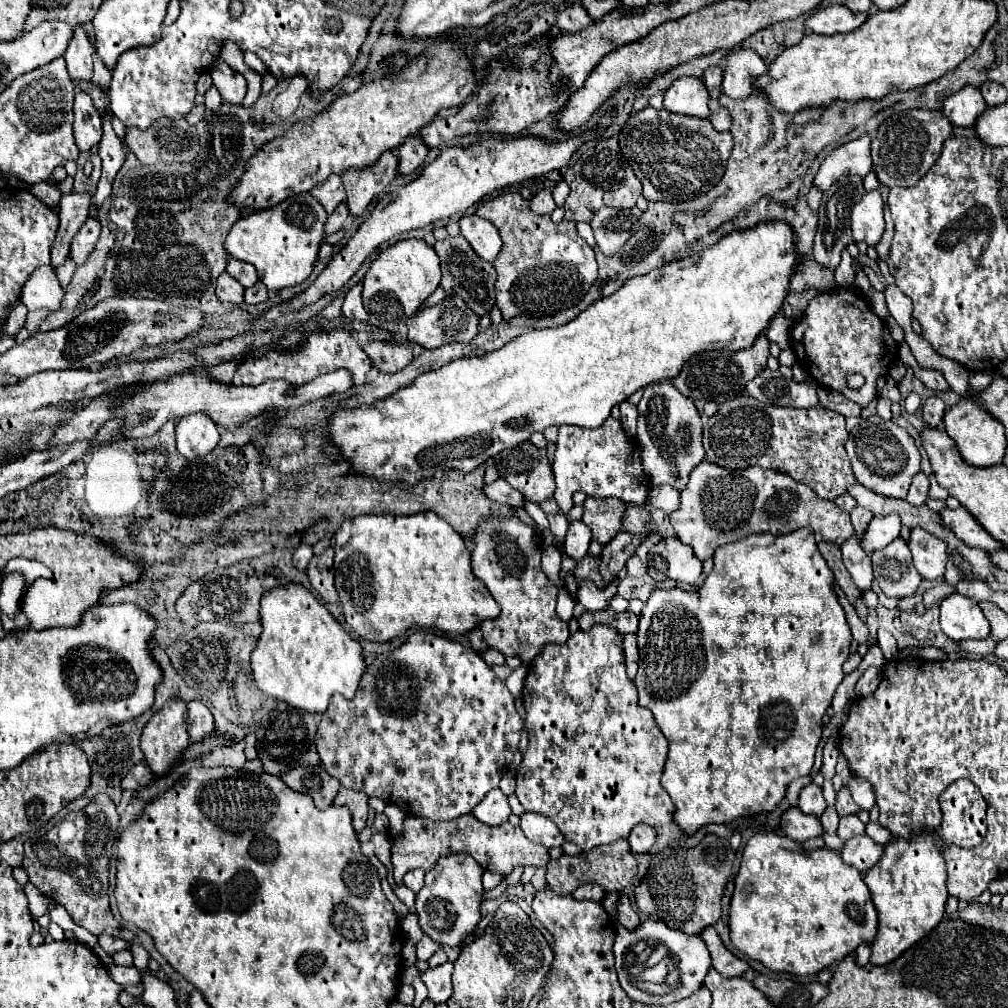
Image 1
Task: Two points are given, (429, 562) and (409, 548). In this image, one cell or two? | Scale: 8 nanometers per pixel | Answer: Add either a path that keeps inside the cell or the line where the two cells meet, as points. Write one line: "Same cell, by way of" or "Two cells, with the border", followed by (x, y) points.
Same cell, by way of (423, 551)

